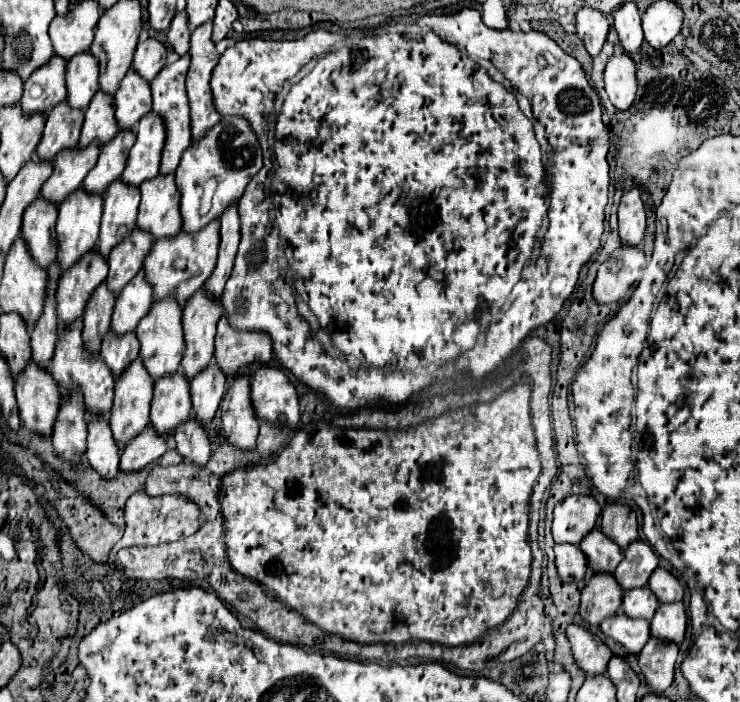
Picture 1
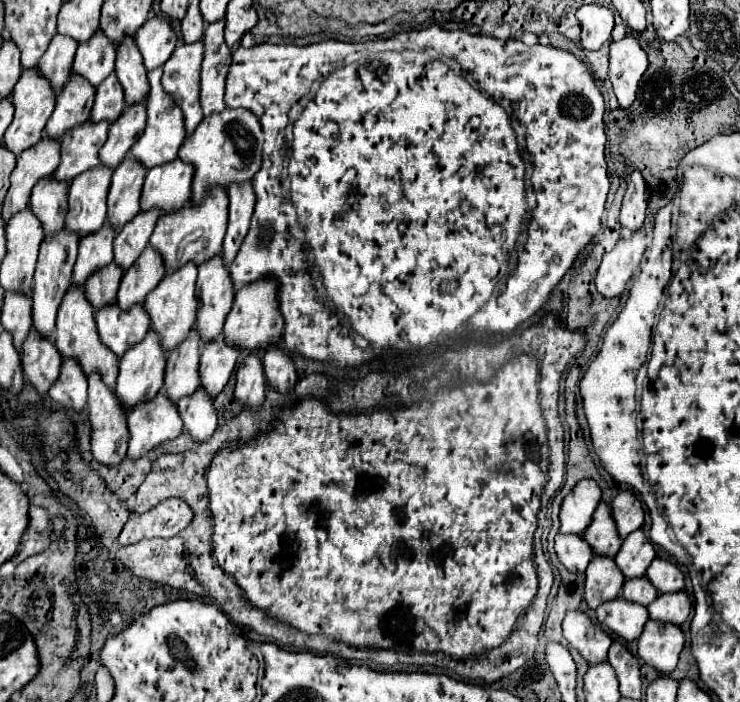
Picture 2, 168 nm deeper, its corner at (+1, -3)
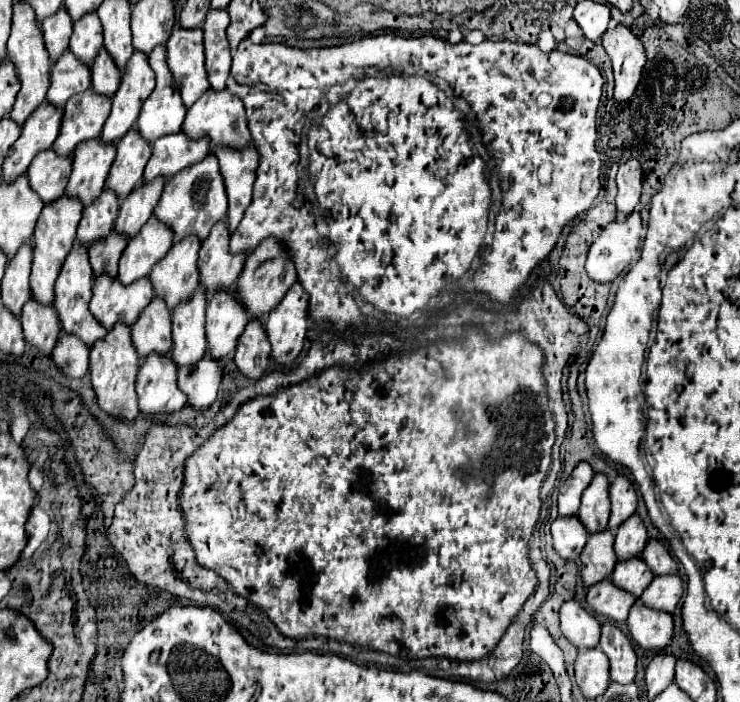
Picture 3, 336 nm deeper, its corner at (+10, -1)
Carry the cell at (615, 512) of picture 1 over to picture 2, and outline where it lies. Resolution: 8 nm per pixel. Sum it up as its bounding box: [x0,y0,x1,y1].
[611,491,643,539]

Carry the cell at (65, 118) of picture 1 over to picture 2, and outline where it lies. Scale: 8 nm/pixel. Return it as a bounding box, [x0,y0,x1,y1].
[45,75,95,141]

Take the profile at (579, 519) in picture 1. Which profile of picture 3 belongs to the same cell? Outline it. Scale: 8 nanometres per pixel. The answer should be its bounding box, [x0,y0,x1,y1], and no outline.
[558,461,594,515]

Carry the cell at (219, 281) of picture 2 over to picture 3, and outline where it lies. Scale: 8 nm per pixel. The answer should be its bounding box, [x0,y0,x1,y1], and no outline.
[200,221,246,295]

